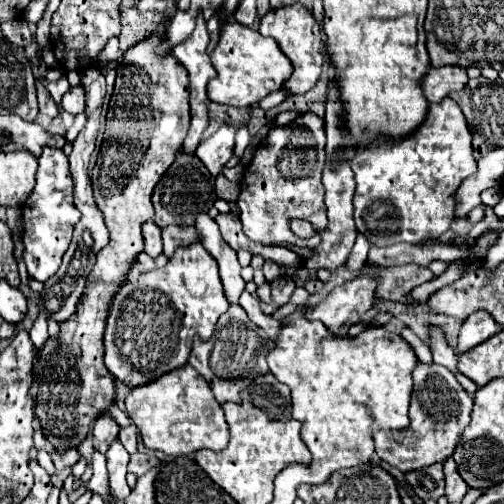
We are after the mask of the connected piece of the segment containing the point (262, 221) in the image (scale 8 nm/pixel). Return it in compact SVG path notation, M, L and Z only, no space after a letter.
M309 112L295 119L291 125L283 125L273 129L255 149L253 161L247 165L243 181L241 181L241 193L237 199L239 207L239 219L243 223L243 233L261 245L279 245L279 241L287 241L297 247L309 247L315 249L321 241L321 237L311 237L311 239L299 239L289 231L289 219L299 217L307 219L315 225L315 229L321 233L327 227L327 209L323 203L323 185L321 185L321 171L325 163L325 131L323 131L323 121L317 115Z

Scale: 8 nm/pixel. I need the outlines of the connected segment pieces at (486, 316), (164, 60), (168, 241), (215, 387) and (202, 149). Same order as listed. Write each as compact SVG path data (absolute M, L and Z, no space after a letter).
M477 311L473 317L463 321L463 327L459 331L459 351L467 351L473 345L483 343L485 339L493 337L501 327L493 319L491 313L487 311Z
M167 25L127 49L117 67L103 145L91 175L95 203L109 229L109 245L97 253L97 261L75 315L61 323L61 339L49 339L45 357L37 357L33 381L33 393L37 397L35 413L41 419L45 435L59 453L77 447L87 435L89 423L101 413L109 411L119 427L131 425L129 415L113 405L113 377L103 363L103 331L109 301L127 279L137 255L143 251L141 225L153 219L153 187L175 161L191 121L189 73L171 53L159 55L155 51L167 37L165 29Z
M169 225L169 229L163 229L163 253L167 257L173 255L175 247L179 245L189 245L193 241L197 241L197 229L185 229L185 227L177 227L177 225Z
M231 305L227 313L223 313L217 321L217 327L211 339L201 341L195 337L193 351L189 355L189 365L193 365L201 377L209 383L215 399L219 403L225 401L239 401L239 391L247 387L259 373L265 373L267 367L267 353L277 345L277 339L269 339L257 329L255 323L249 321L247 313L239 305Z
M225 121L209 139L199 143L195 153L205 163L209 173L213 175L221 173L225 163L233 157L235 133L237 133L237 127L231 121Z

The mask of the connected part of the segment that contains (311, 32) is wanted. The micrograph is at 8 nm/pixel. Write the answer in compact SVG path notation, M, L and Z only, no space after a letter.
M301 3L271 9L259 21L259 33L265 35L265 37L273 37L277 41L277 45L281 47L281 51L293 63L293 73L285 81L285 85L281 89L289 91L291 95L307 93L317 83L317 79L321 75L321 65L323 65L323 53L321 53L321 49L323 49L323 33L321 33L321 25L315 21L313 13Z

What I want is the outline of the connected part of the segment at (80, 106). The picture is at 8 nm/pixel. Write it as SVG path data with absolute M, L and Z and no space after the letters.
M83 85L69 87L69 91L61 99L61 105L65 111L69 111L73 115L83 113L85 111L85 89L83 89Z

